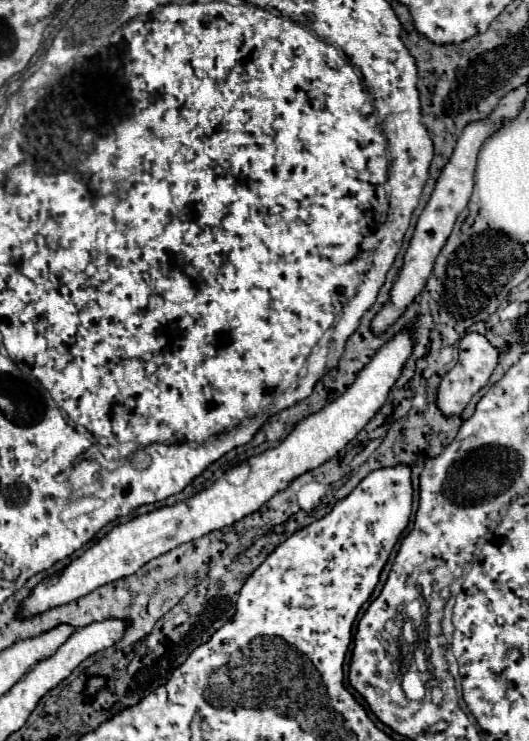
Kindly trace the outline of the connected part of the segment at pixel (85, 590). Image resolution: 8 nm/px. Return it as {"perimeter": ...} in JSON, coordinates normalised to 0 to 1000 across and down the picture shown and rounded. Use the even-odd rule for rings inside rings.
{"perimeter":[[[760,444],[756,449],[749,449],[733,463],[726,463],[715,471],[703,487],[677,503],[673,514],[639,538],[620,544],[601,557],[582,560],[567,571],[560,571],[556,582],[526,603],[514,603],[491,614],[473,617],[469,619],[473,641],[465,644],[457,655],[439,655],[427,644],[416,644],[401,657],[371,665],[367,671],[344,679],[333,679],[325,684],[306,684],[276,695],[261,695],[246,700],[242,706],[216,711],[204,722],[197,722],[185,733],[178,733],[155,752],[140,754],[117,771],[87,779],[42,814],[34,833],[57,833],[57,830],[91,825],[95,819],[144,811],[200,787],[212,787],[257,773],[284,754],[310,749],[314,744],[344,733],[355,733],[397,717],[431,711],[461,700],[465,695],[491,687],[526,663],[537,663],[560,644],[635,617],[692,576],[692,571],[711,560],[711,555],[730,544],[730,536],[741,520],[752,514],[771,482],[779,479],[779,468],[783,468],[779,449],[783,449],[779,444]]]}

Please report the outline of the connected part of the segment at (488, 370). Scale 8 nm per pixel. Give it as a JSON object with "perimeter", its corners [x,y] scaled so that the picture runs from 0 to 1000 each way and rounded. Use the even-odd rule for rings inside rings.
{"perimeter":[[[885,449],[873,455],[866,466],[866,490],[839,506],[832,525],[828,525],[828,552],[843,560],[870,560],[873,552],[885,547],[896,530],[904,530],[926,511],[934,495],[941,490],[941,474],[922,463],[922,457],[907,449]]]}

